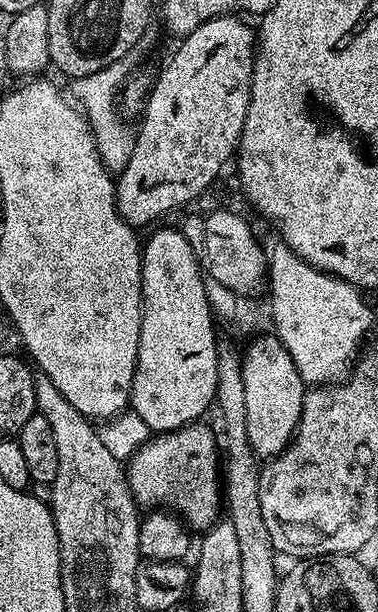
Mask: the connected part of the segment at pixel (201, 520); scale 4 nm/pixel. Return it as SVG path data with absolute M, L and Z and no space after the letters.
M196 422L181 429L158 433L150 437L128 459L126 465L126 481L138 505L145 508L168 506L177 511L182 519L199 532L209 529L220 517L219 506L223 504L221 493L221 478L219 474L219 440L214 432L205 425L205 422Z

